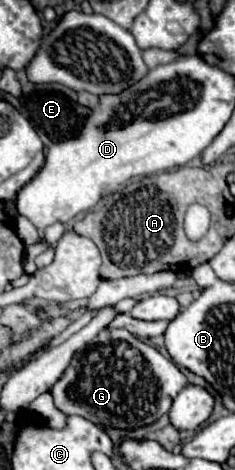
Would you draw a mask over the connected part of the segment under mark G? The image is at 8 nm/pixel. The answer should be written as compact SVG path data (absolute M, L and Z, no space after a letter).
M112 329L102 331L86 349L74 355L70 367L54 383L52 395L56 407L66 415L80 415L96 425L136 429L168 413L174 397L186 385L186 375L170 357L164 357L158 349L146 345L126 329Z

